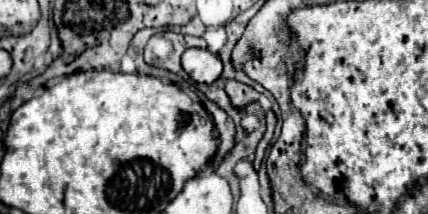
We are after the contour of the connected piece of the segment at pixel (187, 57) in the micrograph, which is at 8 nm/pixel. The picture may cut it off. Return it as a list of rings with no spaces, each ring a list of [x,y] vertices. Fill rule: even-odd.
[[[188,48],[182,54],[182,68],[194,82],[204,82],[204,84],[212,84],[222,74],[220,58],[202,48]]]

